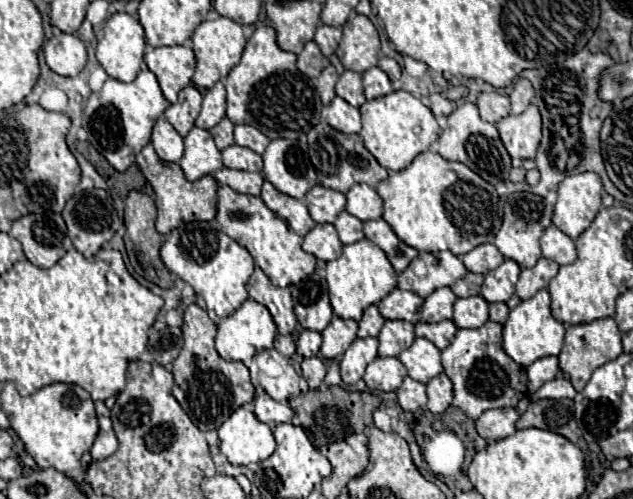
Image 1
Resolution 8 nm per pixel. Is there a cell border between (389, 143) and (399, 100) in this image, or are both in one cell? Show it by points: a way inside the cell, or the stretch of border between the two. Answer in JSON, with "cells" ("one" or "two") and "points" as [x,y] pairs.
{"cells":"one","points":[[393,121]]}

